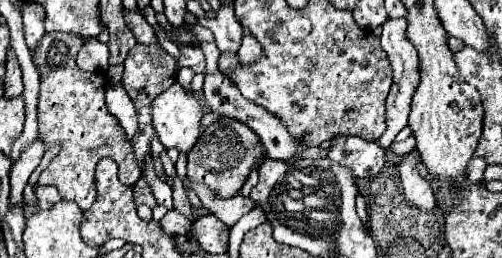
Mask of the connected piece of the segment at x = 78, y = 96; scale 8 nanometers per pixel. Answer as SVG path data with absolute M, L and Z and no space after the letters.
M46 32L40 46L32 52L32 58L40 72L38 134L46 148L60 144L60 152L38 176L38 186L56 186L64 200L74 200L82 210L88 210L96 200L94 168L100 158L110 156L116 160L118 177L127 186L132 186L142 172L136 166L132 144L128 142L124 128L104 104L104 94L110 84L108 74L86 72L76 66L76 54L82 46L84 40L76 34Z

